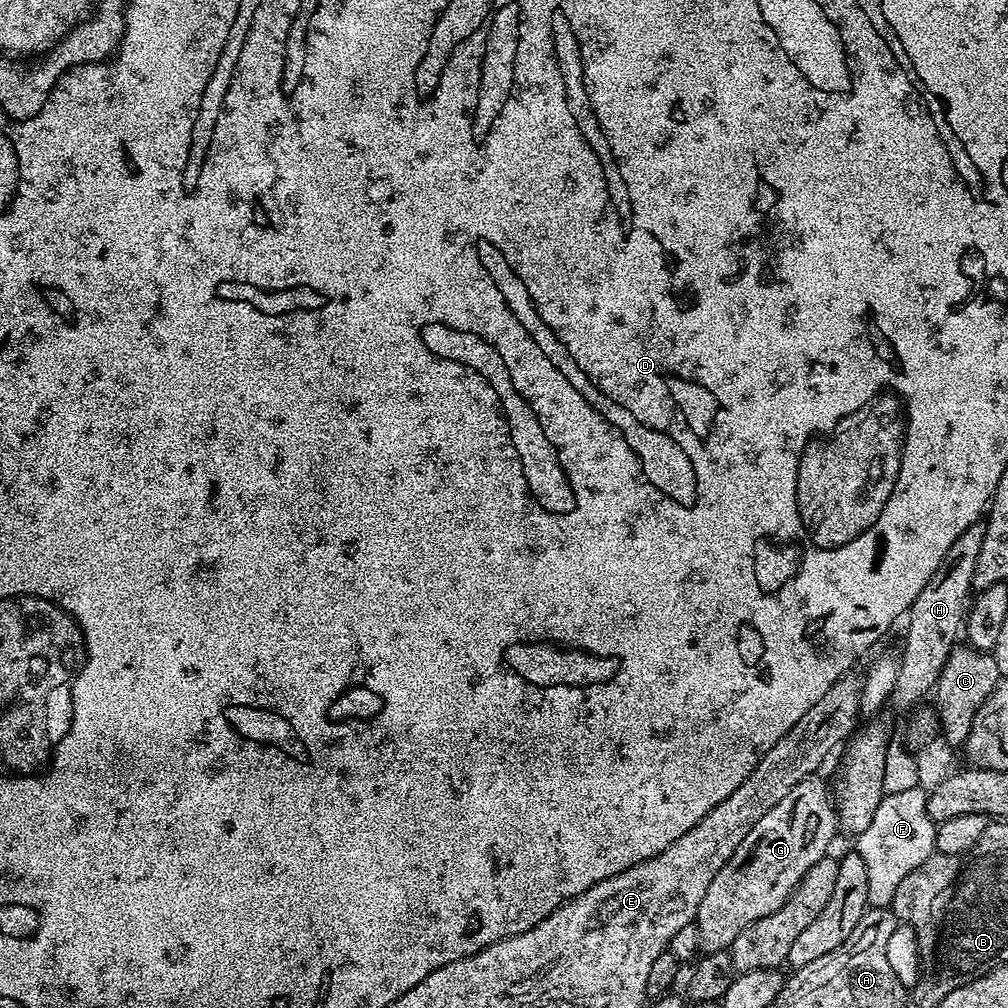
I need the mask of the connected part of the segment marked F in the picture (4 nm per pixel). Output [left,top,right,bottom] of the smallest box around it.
[856,785,937,909]

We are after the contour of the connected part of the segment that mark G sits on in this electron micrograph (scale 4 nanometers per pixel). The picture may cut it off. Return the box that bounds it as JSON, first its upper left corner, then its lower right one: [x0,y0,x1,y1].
[694,778,838,954]

